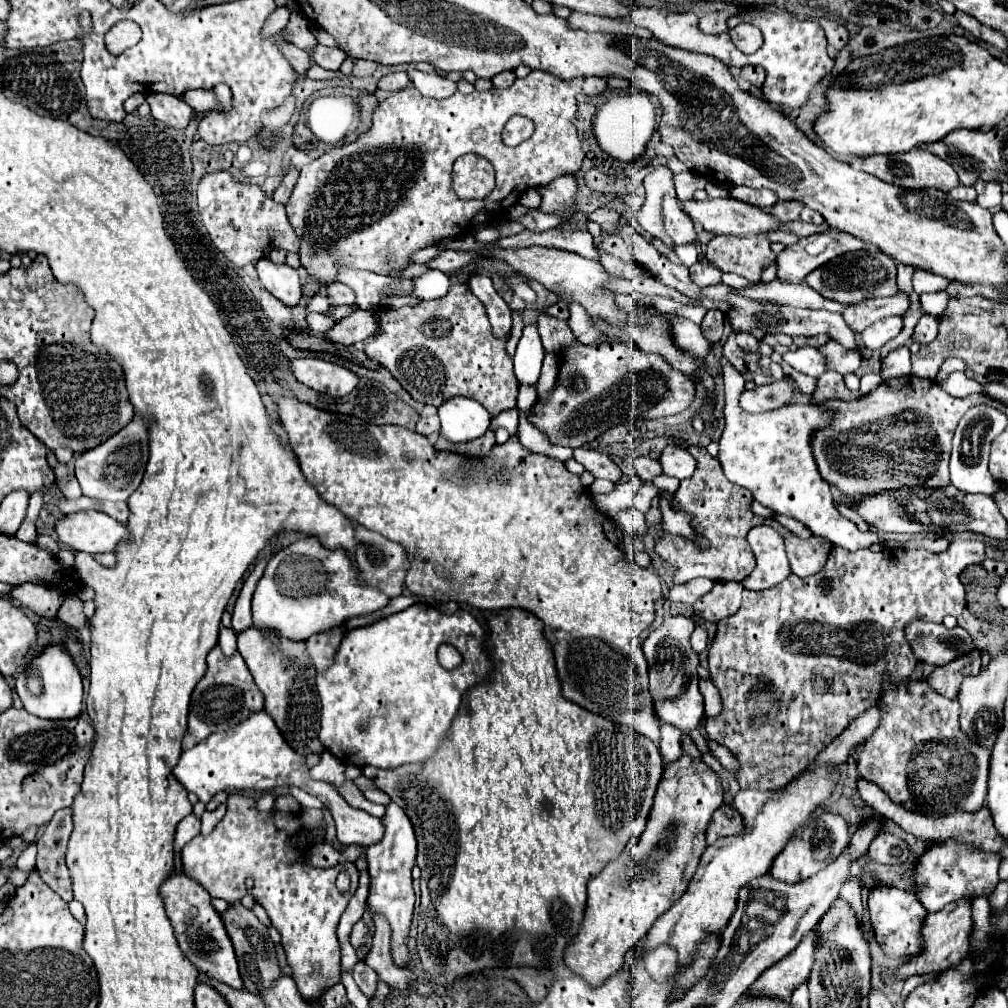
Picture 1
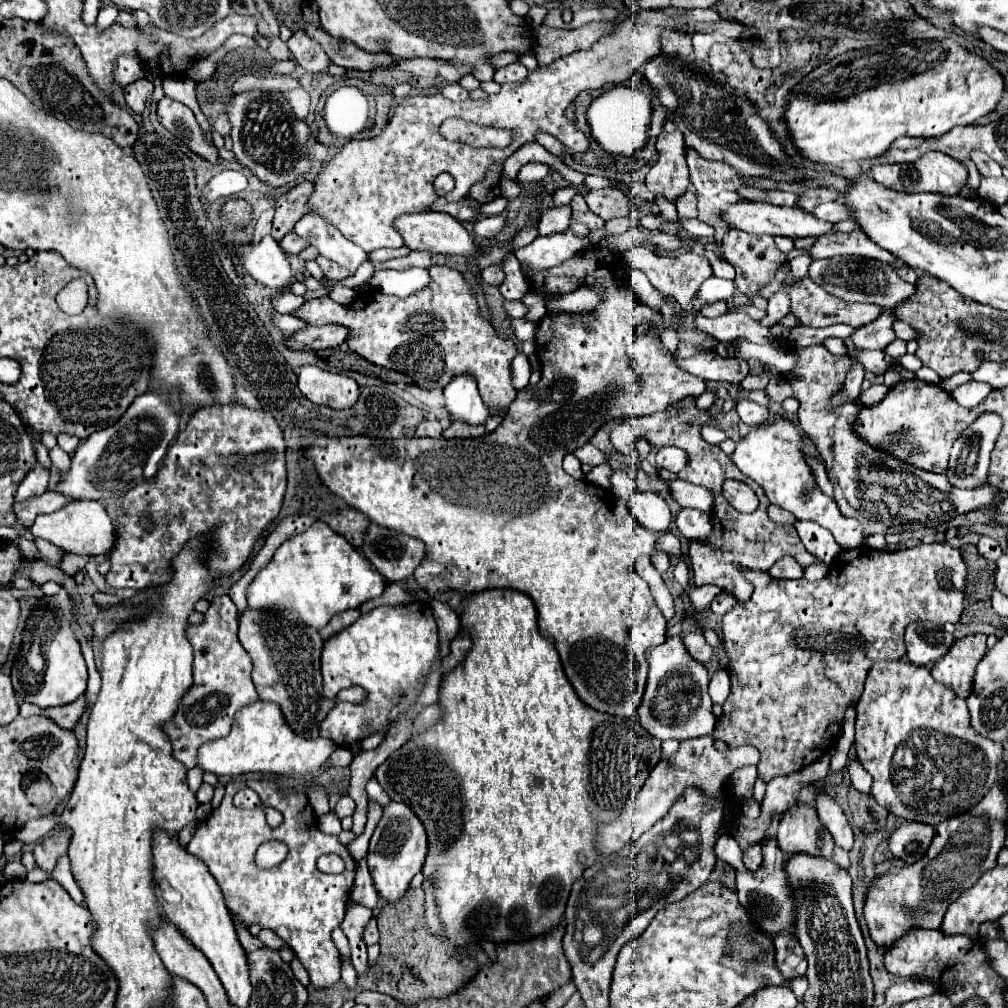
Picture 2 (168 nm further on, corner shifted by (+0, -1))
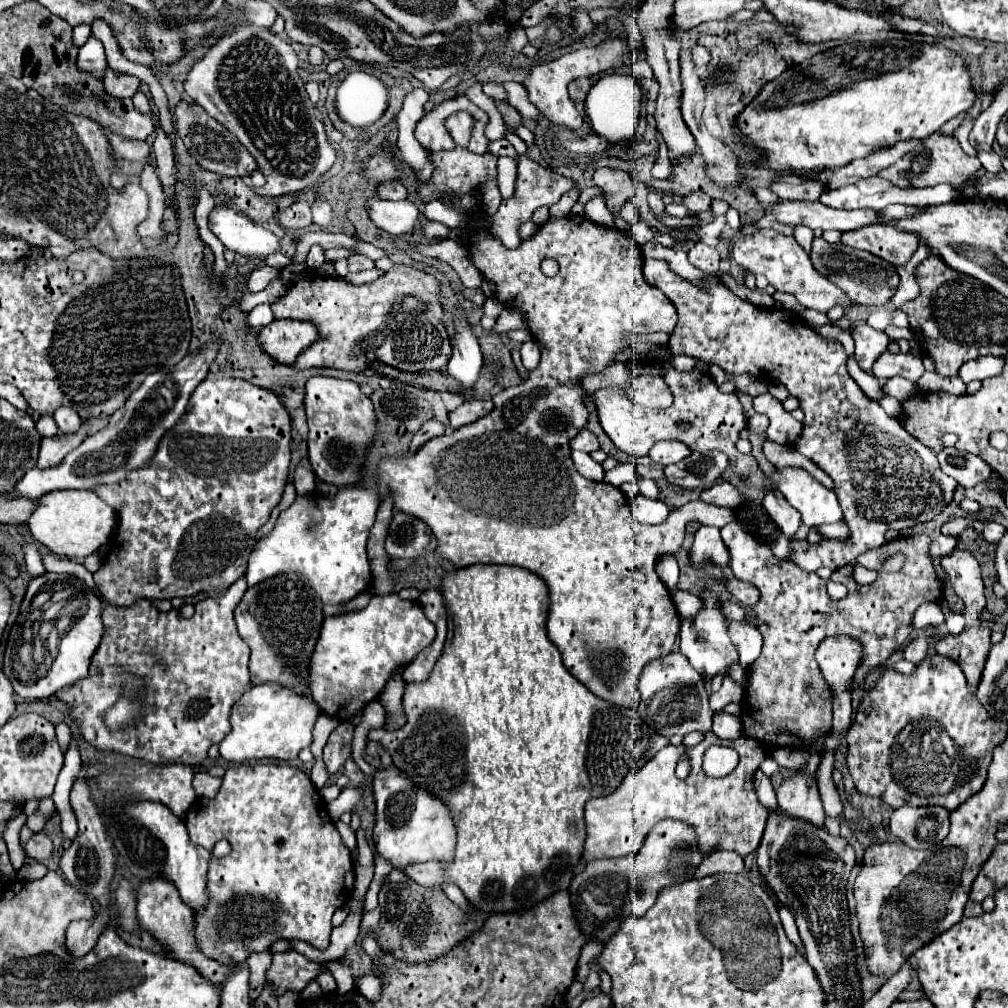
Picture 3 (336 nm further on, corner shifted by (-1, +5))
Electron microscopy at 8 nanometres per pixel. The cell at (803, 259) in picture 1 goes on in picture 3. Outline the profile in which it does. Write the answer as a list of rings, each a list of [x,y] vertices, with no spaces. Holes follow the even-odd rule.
[[[874,224],[874,228],[858,228],[854,232],[844,232],[842,242],[846,246],[866,250],[894,266],[906,264],[920,244],[914,232],[898,230],[892,224]]]

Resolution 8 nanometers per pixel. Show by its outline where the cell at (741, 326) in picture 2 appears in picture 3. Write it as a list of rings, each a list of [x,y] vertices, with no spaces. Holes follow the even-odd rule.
[[[696,242],[688,250],[688,260],[700,270],[718,270],[720,256],[718,256],[716,248],[712,248],[712,246],[704,244],[704,242]]]

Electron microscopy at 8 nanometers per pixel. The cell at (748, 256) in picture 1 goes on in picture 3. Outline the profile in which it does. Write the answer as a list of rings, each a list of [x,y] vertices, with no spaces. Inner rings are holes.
[[[772,228],[762,230],[758,236],[740,236],[732,246],[732,258],[756,276],[766,276],[768,282],[776,286],[776,290],[794,294],[796,300],[806,308],[828,312],[834,304],[842,304],[844,308],[852,306],[850,300],[846,300],[844,292],[812,266],[808,252],[792,236],[782,236]]]

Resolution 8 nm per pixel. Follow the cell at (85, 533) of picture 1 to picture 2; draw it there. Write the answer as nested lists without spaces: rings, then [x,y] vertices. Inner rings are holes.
[[[77,500],[59,512],[37,516],[37,520],[29,528],[29,532],[35,538],[45,538],[45,540],[53,542],[55,546],[63,548],[65,552],[87,554],[87,556],[105,554],[113,546],[113,540],[115,540],[111,518],[107,516],[101,502],[93,502],[93,500]]]

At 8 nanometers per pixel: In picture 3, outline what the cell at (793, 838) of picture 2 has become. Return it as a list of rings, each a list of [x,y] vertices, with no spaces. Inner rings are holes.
[[[796,772],[794,776],[786,778],[780,784],[776,794],[778,794],[778,808],[782,812],[824,826],[824,808],[814,776]]]

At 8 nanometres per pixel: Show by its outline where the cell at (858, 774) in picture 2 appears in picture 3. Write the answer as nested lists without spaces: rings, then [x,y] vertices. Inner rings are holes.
[[[830,636],[824,638],[820,642],[820,646],[816,648],[816,662],[820,666],[820,672],[826,678],[826,684],[830,686],[832,692],[832,708],[834,708],[834,726],[830,732],[830,740],[826,740],[826,748],[836,750],[838,746],[838,738],[846,736],[846,728],[850,728],[850,720],[852,720],[852,680],[854,674],[862,662],[862,644],[850,636]]]

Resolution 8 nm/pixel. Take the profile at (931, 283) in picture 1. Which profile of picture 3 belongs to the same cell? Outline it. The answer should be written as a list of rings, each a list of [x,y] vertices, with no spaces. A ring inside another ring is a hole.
[[[814,238],[810,258],[814,266],[822,274],[826,274],[856,306],[884,306],[898,290],[900,278],[896,266],[890,266],[886,260],[880,260],[870,252],[856,250],[844,244],[828,244],[824,238]]]

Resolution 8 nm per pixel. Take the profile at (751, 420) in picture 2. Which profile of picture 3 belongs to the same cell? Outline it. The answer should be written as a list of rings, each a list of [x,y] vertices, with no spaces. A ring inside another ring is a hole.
[[[754,414],[752,418],[748,418],[748,428],[762,434],[766,438],[766,428],[768,428],[768,416],[766,414]]]

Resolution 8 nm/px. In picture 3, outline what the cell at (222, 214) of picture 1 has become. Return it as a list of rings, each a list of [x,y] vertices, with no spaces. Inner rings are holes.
[[[354,254],[348,258],[348,268],[350,272],[362,272],[362,270],[372,270],[374,262],[362,254]]]

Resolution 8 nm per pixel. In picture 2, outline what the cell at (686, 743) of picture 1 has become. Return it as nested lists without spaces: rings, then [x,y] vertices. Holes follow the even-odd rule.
[[[693,738],[681,742],[679,750],[671,756],[671,760],[661,760],[649,774],[643,790],[639,790],[629,802],[625,804],[625,810],[621,814],[621,820],[611,822],[607,826],[601,826],[599,830],[599,850],[601,854],[611,854],[627,846],[629,842],[635,842],[643,832],[647,832],[663,814],[667,814],[669,806],[681,796],[685,786],[693,786],[703,790],[705,794],[711,796],[725,796],[729,776],[733,770],[747,766],[747,764],[757,764],[759,762],[759,752],[753,746],[739,746],[739,748],[729,748],[729,750],[717,750],[713,744],[713,738]]]

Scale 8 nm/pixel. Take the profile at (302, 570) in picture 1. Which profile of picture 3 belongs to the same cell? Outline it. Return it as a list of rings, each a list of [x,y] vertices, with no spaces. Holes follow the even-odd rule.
[[[342,488],[336,492],[334,498],[322,496],[320,492],[312,492],[308,496],[296,496],[294,504],[280,512],[274,528],[264,536],[264,540],[260,538],[254,550],[250,552],[248,572],[246,572],[248,586],[254,586],[282,572],[300,572],[308,576],[310,586],[318,592],[324,604],[342,604],[352,600],[360,592],[368,590],[372,580],[372,572],[370,572],[370,564],[366,556],[366,540],[376,520],[378,506],[380,506],[380,496],[372,488]]]

